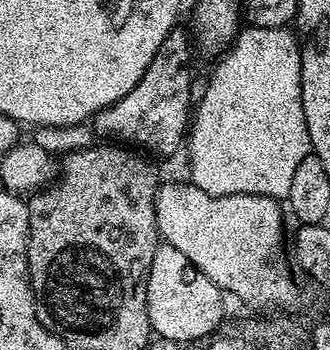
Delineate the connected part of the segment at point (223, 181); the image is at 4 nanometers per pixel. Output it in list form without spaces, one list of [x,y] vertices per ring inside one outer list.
[[[247,25],[235,36],[235,42],[218,56],[219,64],[209,72],[208,88],[205,97],[193,107],[193,114],[189,120],[189,130],[185,136],[185,152],[191,162],[190,182],[196,187],[205,189],[210,195],[236,195],[237,193],[253,193],[264,195],[276,201],[286,200],[289,185],[293,185],[293,172],[307,155],[312,154],[309,125],[305,121],[305,109],[301,105],[301,53],[299,40],[294,30],[287,27],[257,27]]]

